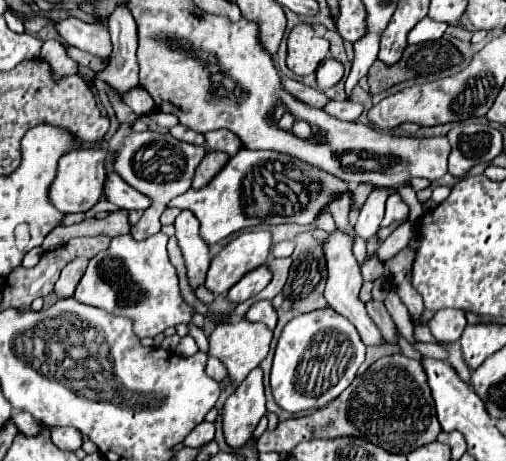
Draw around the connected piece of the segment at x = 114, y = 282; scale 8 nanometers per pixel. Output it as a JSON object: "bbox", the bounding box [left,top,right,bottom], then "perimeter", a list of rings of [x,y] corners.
{"bbox":[73,233,195,337],"perimeter":[[[157,233],[145,241],[135,241],[131,235],[111,239],[109,249],[89,261],[89,267],[73,297],[85,305],[105,309],[111,315],[129,317],[139,337],[155,337],[167,327],[191,323],[195,309],[179,291],[179,277],[165,247],[167,237],[163,233]]]}

